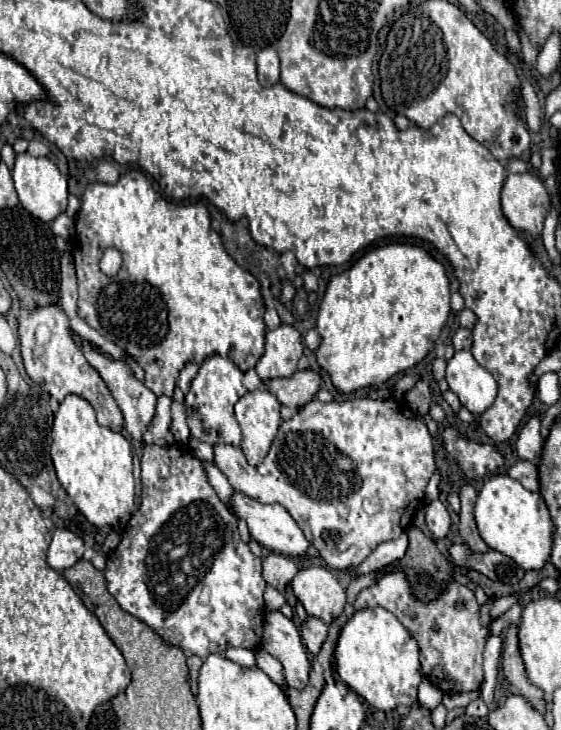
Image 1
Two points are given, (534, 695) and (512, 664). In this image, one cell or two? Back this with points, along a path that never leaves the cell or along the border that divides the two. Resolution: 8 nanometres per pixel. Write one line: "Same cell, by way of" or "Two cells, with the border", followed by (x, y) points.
Same cell, by way of (519, 681)

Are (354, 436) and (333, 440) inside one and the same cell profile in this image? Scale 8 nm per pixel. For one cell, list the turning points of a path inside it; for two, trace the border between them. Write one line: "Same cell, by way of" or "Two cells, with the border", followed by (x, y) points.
Same cell, by way of (344, 447), (334, 439)

